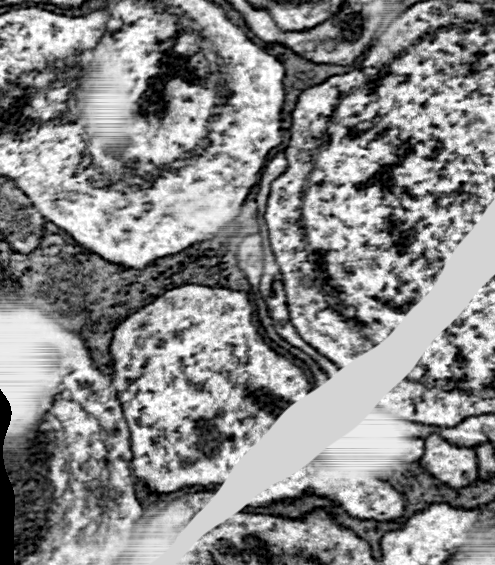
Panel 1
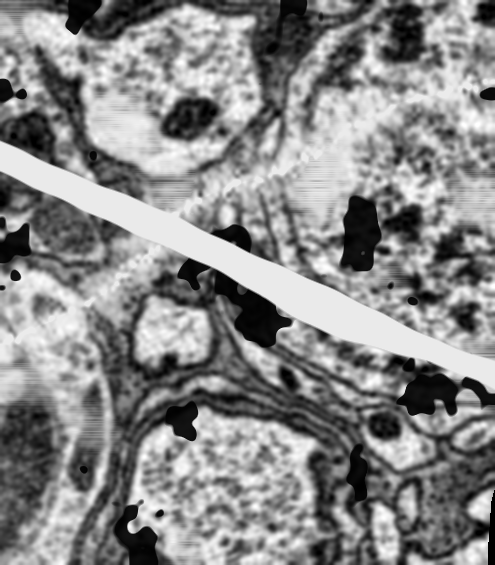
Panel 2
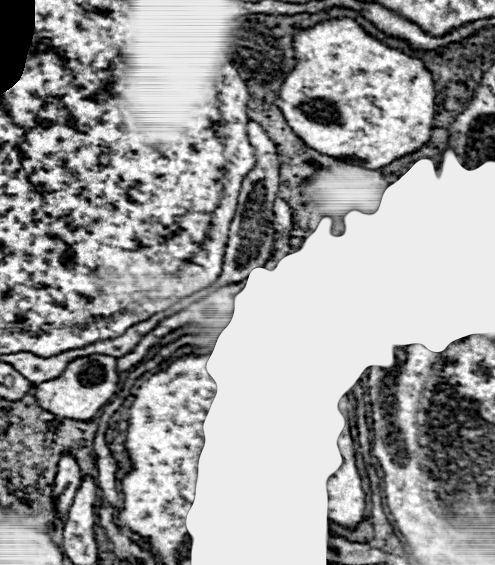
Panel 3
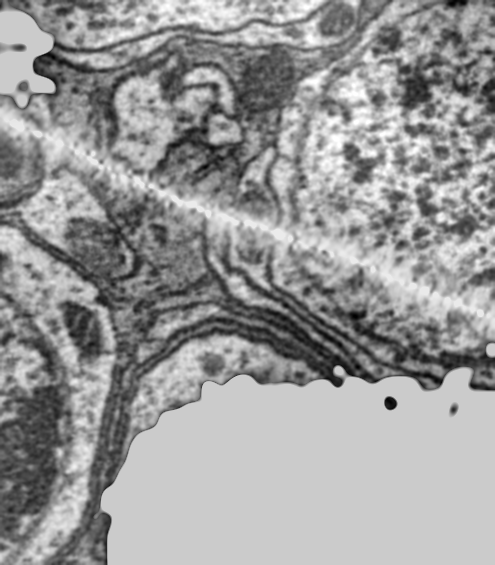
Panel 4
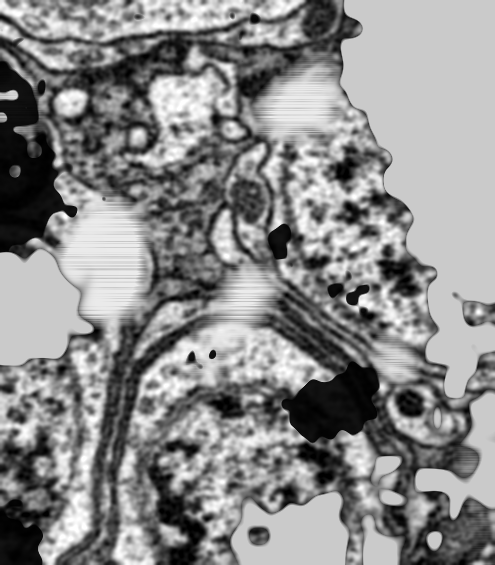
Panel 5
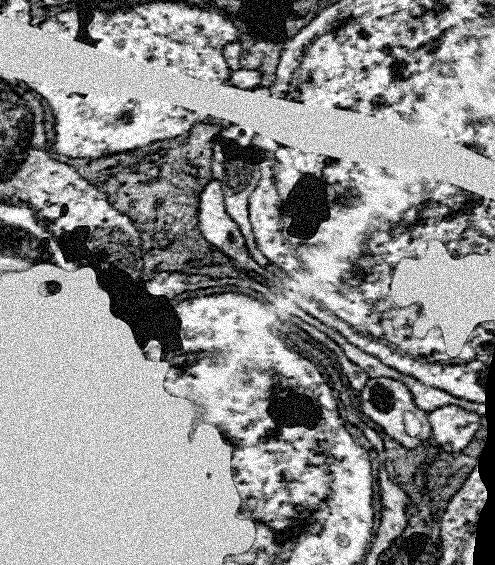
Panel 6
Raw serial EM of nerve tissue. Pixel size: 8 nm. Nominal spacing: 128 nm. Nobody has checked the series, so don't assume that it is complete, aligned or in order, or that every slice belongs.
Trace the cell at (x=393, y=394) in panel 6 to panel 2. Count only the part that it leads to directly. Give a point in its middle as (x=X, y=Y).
(x=383, y=431)

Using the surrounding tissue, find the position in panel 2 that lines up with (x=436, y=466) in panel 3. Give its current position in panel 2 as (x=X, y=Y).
(x=42, y=485)

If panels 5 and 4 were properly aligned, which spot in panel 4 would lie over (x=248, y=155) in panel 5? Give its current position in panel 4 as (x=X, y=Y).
(x=257, y=159)

